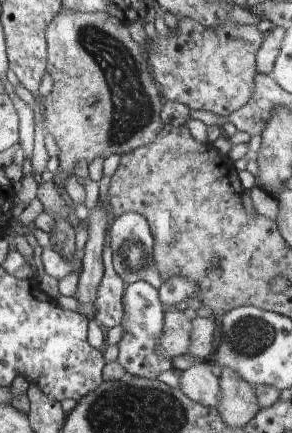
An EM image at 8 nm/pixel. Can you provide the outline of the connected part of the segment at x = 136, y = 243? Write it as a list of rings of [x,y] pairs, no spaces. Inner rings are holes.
[[[128,212],[114,218],[109,227],[109,244],[113,252],[114,268],[128,286],[135,281],[147,281],[159,288],[161,274],[153,262],[153,233],[146,217],[139,213]]]

